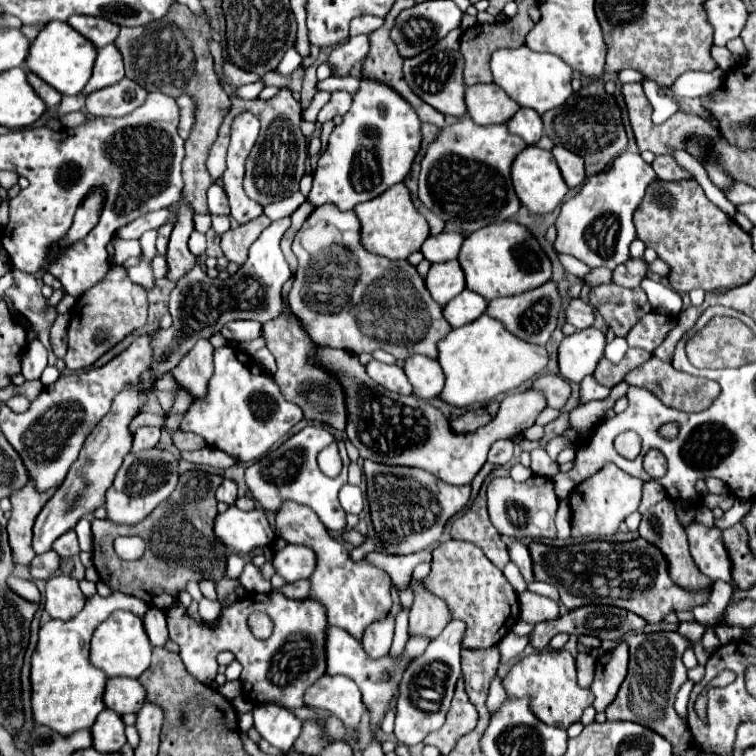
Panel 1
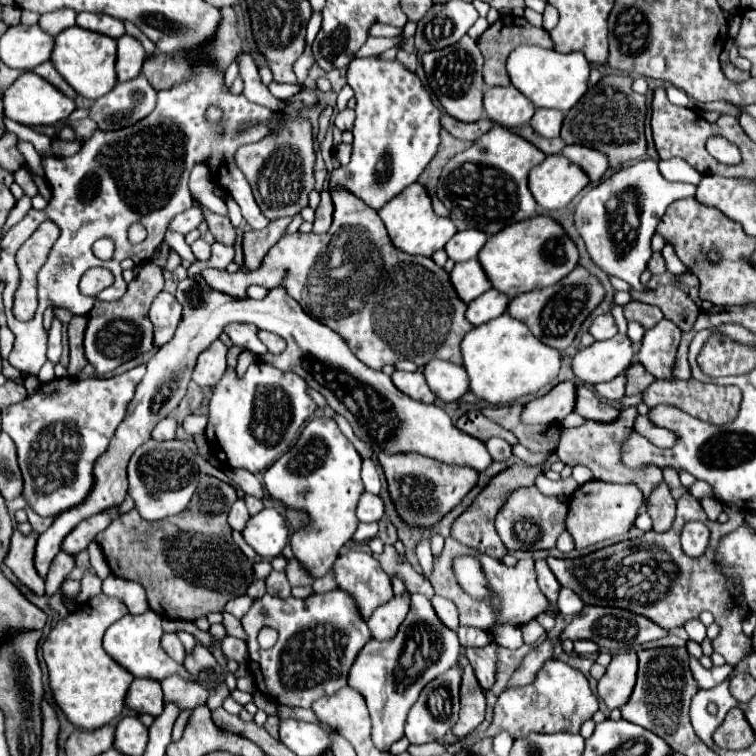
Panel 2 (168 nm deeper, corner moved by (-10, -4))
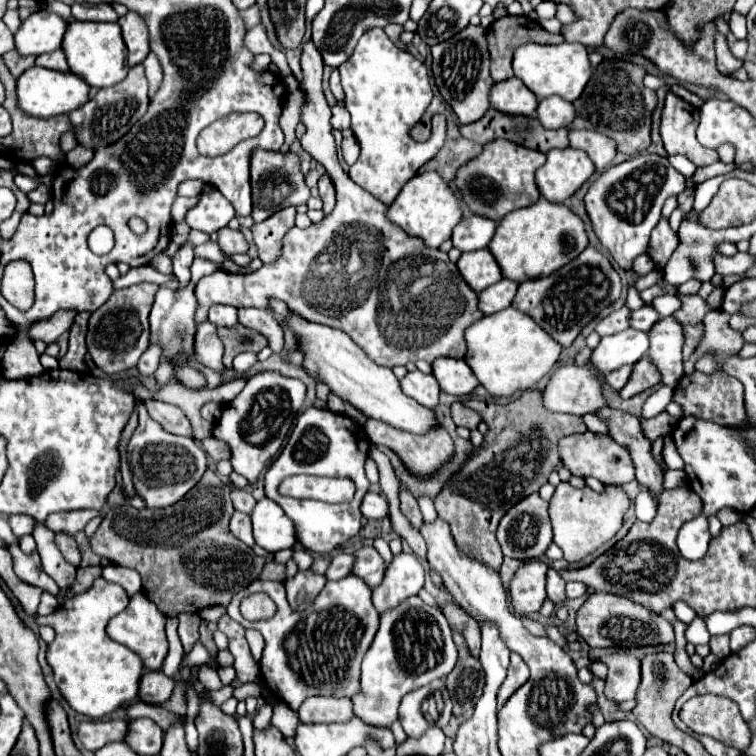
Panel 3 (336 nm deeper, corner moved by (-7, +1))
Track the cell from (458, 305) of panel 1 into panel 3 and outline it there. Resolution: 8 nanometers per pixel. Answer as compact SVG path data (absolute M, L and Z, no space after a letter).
M499 280L497 284L479 292L479 308L483 314L495 314L507 306L511 306L517 294L519 282L513 280Z

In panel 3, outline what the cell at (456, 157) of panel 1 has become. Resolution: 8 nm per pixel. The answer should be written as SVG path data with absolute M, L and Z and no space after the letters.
M495 140L483 146L483 152L475 160L459 168L453 188L473 214L481 214L485 218L499 222L505 214L531 206L539 200L541 192L535 184L535 170L543 164L545 164L543 152L529 150L525 146L507 140Z

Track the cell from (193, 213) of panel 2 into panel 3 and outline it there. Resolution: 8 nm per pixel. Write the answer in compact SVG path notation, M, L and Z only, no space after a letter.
M211 192L211 194L203 194L199 204L187 212L185 222L193 230L211 234L225 228L233 218L235 218L235 210L227 202L227 198L223 198L219 192Z

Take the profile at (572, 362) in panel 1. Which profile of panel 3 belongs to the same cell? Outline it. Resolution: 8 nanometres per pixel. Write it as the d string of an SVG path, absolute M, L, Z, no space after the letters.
M629 328L625 332L601 338L599 346L593 350L591 364L599 368L603 374L617 370L625 364L639 362L649 350L649 336L647 332Z

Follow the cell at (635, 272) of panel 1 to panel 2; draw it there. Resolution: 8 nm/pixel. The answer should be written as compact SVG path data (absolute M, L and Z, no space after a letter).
M654 253L654 255L650 257L650 261L648 261L648 271L650 271L652 275L662 275L662 273L666 271L664 259L662 259L660 253Z

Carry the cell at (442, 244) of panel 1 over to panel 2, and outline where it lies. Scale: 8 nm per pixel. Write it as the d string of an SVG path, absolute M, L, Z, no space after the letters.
M466 229L466 231L458 231L444 247L448 259L452 261L468 261L474 259L478 255L478 251L482 249L482 245L486 243L488 235L482 235L482 231L474 231L474 229Z

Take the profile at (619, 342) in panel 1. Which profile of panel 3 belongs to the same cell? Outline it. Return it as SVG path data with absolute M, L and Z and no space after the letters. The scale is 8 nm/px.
M645 304L643 308L639 308L631 314L631 326L637 330L643 330L643 332L649 332L657 320L659 320L659 312L651 304L649 306Z

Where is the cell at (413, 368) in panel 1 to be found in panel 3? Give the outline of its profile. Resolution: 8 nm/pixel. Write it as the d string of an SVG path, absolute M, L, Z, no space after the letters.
M437 358L433 362L433 376L437 378L441 390L447 394L465 396L479 386L477 376L471 372L467 362L459 358Z

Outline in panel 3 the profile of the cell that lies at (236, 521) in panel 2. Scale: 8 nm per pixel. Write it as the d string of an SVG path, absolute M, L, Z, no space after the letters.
M235 512L233 518L231 518L231 532L233 532L241 542L245 542L247 546L253 546L253 544L255 544L253 530L251 530L251 516L247 516L247 514L243 514L243 512Z

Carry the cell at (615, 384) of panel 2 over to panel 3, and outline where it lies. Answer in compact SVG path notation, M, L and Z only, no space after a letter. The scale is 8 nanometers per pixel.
M623 366L623 368L619 368L619 370L609 372L609 374L605 376L605 380L607 380L607 384L609 384L613 390L619 392L619 390L627 384L627 380L629 380L629 376L631 376L631 370L633 370L633 366Z

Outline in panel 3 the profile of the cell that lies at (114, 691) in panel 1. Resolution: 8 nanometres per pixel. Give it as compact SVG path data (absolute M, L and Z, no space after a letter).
M145 672L139 682L139 698L147 704L163 704L171 698L175 680L159 672Z

